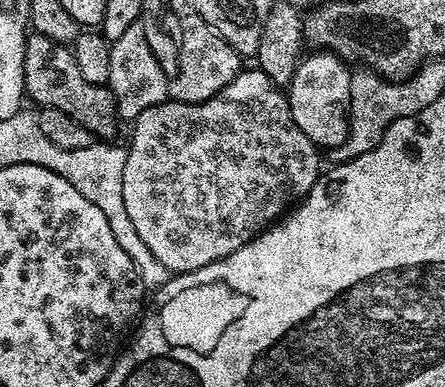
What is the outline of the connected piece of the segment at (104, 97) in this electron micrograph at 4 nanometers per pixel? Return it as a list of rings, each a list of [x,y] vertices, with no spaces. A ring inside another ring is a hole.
[[[34,31],[28,35],[25,46],[23,86],[26,95],[36,100],[36,105],[65,110],[73,122],[81,122],[81,126],[88,128],[92,137],[114,137],[111,135],[115,127],[120,127],[119,107],[115,104],[115,95],[111,93],[110,87],[107,84],[85,82],[85,78],[81,78],[81,70],[77,70],[71,48],[65,44],[54,44],[49,38]],[[39,56],[47,57],[39,60]]]

